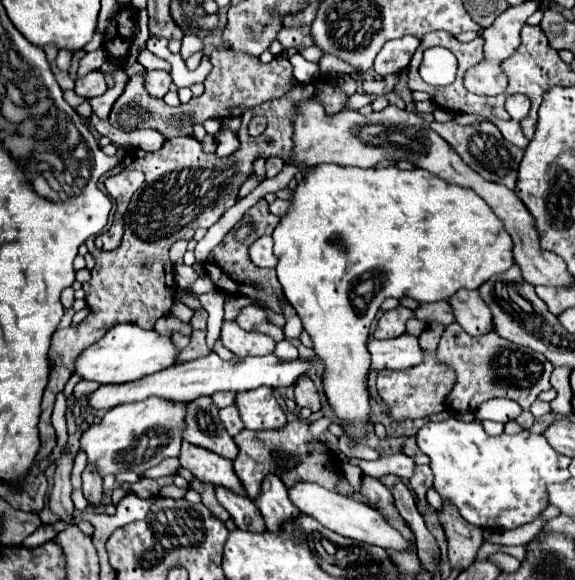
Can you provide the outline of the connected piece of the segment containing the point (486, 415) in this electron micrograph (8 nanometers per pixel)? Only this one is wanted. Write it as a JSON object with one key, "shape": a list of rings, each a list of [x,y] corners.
{"shape":[[[507,398],[489,399],[482,403],[475,412],[475,417],[480,421],[491,420],[500,423],[508,423],[519,415],[519,405],[508,401]]]}

